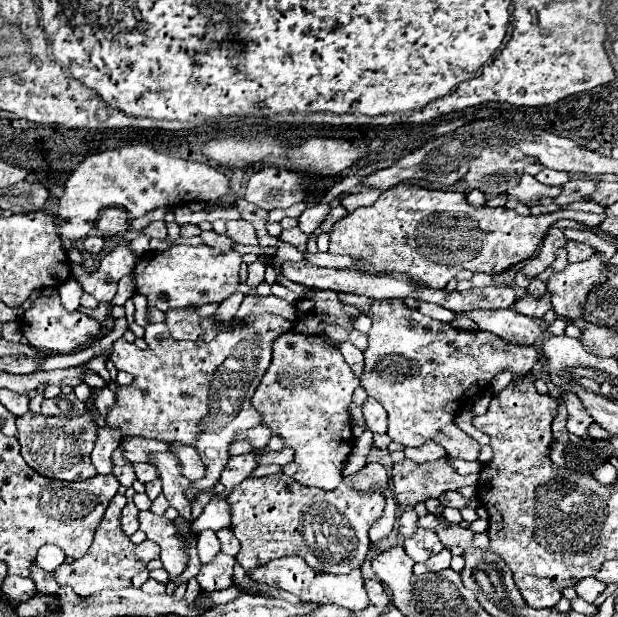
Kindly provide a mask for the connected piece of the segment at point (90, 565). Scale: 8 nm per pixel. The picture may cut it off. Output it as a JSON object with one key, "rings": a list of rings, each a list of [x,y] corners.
{"rings":[[[117,493],[111,499],[111,503],[103,515],[103,521],[99,523],[99,527],[95,531],[95,539],[93,539],[89,551],[73,563],[61,563],[53,571],[53,577],[59,585],[69,585],[81,597],[89,597],[97,589],[125,589],[125,587],[131,587],[131,579],[137,573],[141,573],[149,561],[159,559],[159,545],[157,543],[147,539],[145,543],[135,545],[119,529],[119,515],[121,515],[121,509],[125,507],[125,503],[127,503],[125,495]]]}

